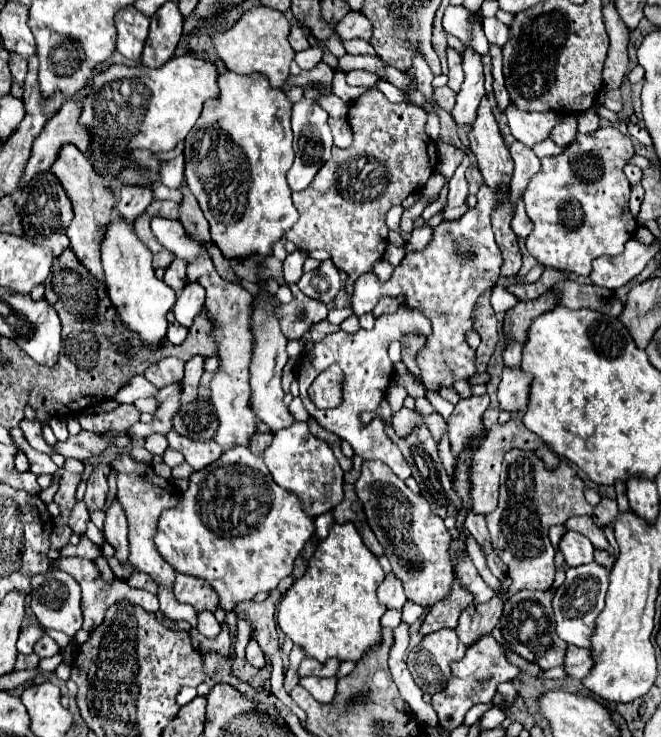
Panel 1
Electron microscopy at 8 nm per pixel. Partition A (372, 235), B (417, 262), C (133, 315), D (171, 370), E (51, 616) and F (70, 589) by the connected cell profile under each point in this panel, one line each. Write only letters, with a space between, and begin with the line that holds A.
A
B
C
D
E F

